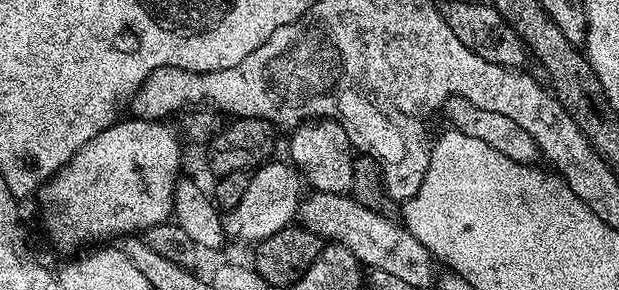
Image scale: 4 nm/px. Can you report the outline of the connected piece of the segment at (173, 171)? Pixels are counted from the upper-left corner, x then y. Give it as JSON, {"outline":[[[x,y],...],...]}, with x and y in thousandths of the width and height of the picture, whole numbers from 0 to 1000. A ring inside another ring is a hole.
{"outline":[[[191,410],[173,448],[153,462],[153,476],[128,514],[108,572],[97,579],[66,638],[63,686],[73,714],[73,786],[95,852],[124,855],[129,841],[155,845],[158,834],[181,831],[176,828],[181,814],[195,821],[204,807],[231,807],[244,779],[268,769],[279,745],[279,672],[294,603],[294,486],[279,441],[281,459],[271,441],[271,424],[207,410]]]}

